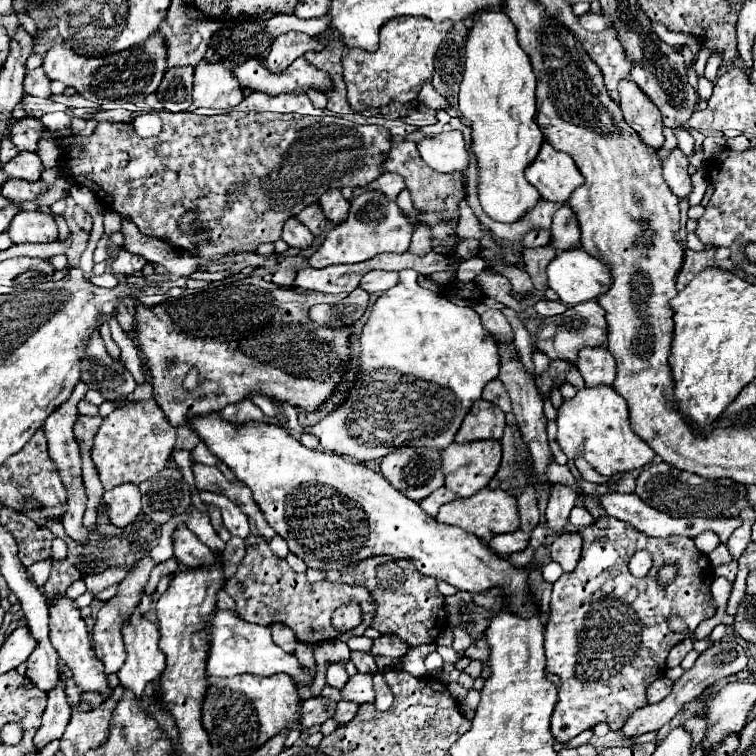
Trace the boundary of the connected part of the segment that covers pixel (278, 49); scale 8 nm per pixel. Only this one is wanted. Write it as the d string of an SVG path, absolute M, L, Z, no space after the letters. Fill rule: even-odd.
M288 32L274 38L272 48L264 60L272 72L280 72L282 68L292 64L298 56L302 56L308 50L322 50L322 44L314 42L314 38L310 38L308 34Z

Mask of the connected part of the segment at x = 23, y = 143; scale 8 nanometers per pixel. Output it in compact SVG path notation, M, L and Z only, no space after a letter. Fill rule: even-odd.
M20 118L20 120L14 120L12 124L10 140L18 150L38 152L38 142L42 140L44 132L46 132L46 126L42 126L38 118Z

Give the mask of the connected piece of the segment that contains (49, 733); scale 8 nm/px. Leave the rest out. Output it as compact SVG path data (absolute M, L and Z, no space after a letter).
M62 676L58 684L48 692L48 706L46 706L46 712L42 714L42 726L34 736L34 744L38 750L56 738L62 738L62 732L66 730L70 714L72 714L72 708L66 698L66 678Z

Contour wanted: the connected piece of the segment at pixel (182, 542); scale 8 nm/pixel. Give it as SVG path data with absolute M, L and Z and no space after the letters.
M178 524L174 536L174 556L178 562L182 562L188 568L204 568L204 566L212 566L216 560L216 554L202 544L196 534L192 534L186 524Z

